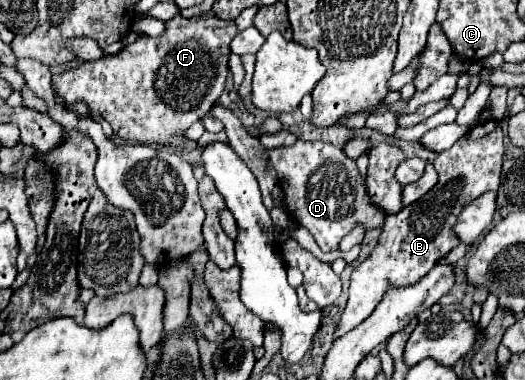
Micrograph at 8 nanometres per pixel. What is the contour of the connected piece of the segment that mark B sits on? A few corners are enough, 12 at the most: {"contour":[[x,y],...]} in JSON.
{"contour":[[499,122],[437,156],[437,186],[387,216],[353,270],[335,338],[389,286],[417,284],[451,248],[469,202],[499,188]]}

